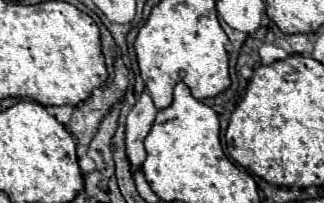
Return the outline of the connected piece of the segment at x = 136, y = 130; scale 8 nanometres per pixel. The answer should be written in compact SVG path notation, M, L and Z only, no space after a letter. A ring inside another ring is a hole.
M144 91L132 111L128 113L128 123L126 123L126 155L132 167L132 173L136 173L142 163L146 161L146 149L144 149L144 139L154 123L156 107L152 103L152 97Z

